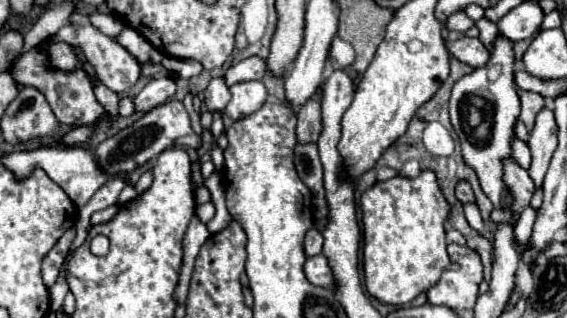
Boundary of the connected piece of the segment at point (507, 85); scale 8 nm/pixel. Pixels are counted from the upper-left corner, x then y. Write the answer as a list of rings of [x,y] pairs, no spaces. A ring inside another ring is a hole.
[[[497,36],[495,50],[489,62],[481,68],[475,68],[471,74],[455,82],[449,102],[451,124],[461,140],[465,162],[477,172],[479,182],[487,198],[495,208],[511,202],[511,196],[501,180],[503,176],[503,158],[511,156],[513,126],[519,118],[519,96],[513,80],[513,42],[505,36]]]

